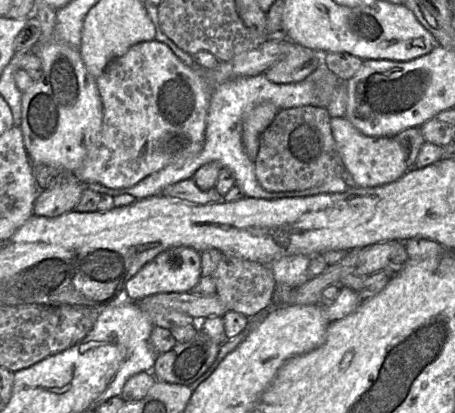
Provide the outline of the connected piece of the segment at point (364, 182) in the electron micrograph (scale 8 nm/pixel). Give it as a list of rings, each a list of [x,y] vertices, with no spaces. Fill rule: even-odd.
[[[345,117],[331,118],[330,125],[345,169],[353,176],[356,186],[381,186],[399,179],[408,171],[405,152],[394,137],[366,136]]]

